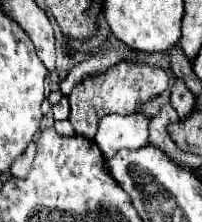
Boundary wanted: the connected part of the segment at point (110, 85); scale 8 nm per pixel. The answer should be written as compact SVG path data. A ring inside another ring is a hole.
M121 61L103 73L95 73L95 75L85 77L69 93L69 105L71 105L69 121L79 135L93 139L97 133L97 123L101 121L101 117L105 117L109 113L119 113L119 115L137 113L143 107L143 103L161 95L167 89L167 85L169 85L169 77L163 69L151 67L145 63Z

